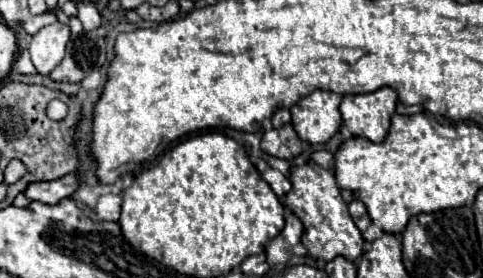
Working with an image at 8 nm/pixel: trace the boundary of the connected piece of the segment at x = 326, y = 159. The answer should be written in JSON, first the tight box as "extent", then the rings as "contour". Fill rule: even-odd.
{"extent":[311,151,335,169],"contour":[[[315,151],[311,155],[311,161],[317,163],[319,167],[323,167],[323,169],[333,169],[333,165],[335,165],[333,153],[329,153],[329,151]]]}

